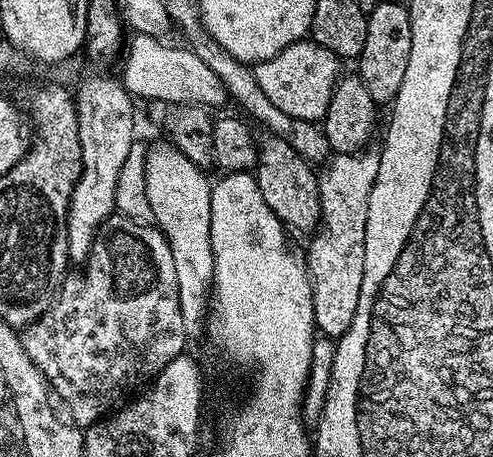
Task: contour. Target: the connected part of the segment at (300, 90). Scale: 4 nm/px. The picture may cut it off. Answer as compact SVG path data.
M313 39L297 40L292 46L280 50L271 60L261 60L253 65L256 82L270 102L294 119L321 122L326 116L328 102L340 79L340 61L332 50L314 43Z

